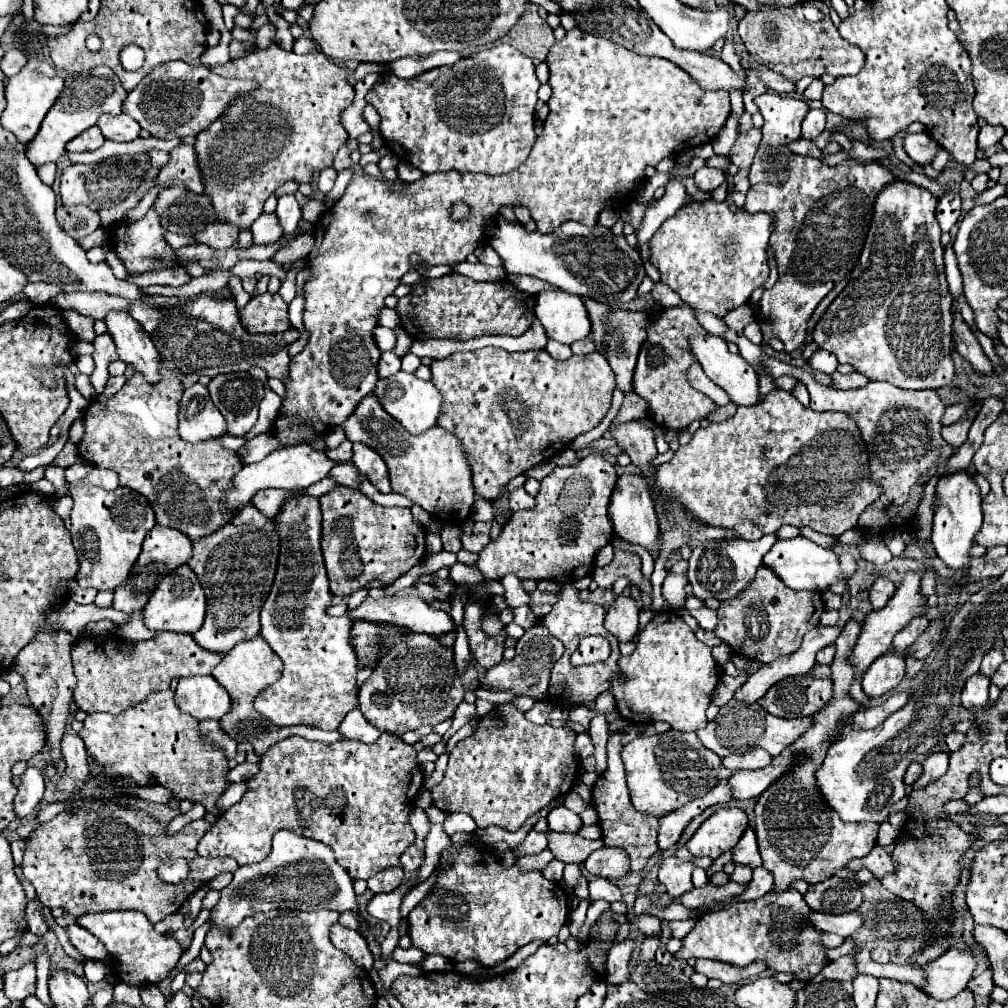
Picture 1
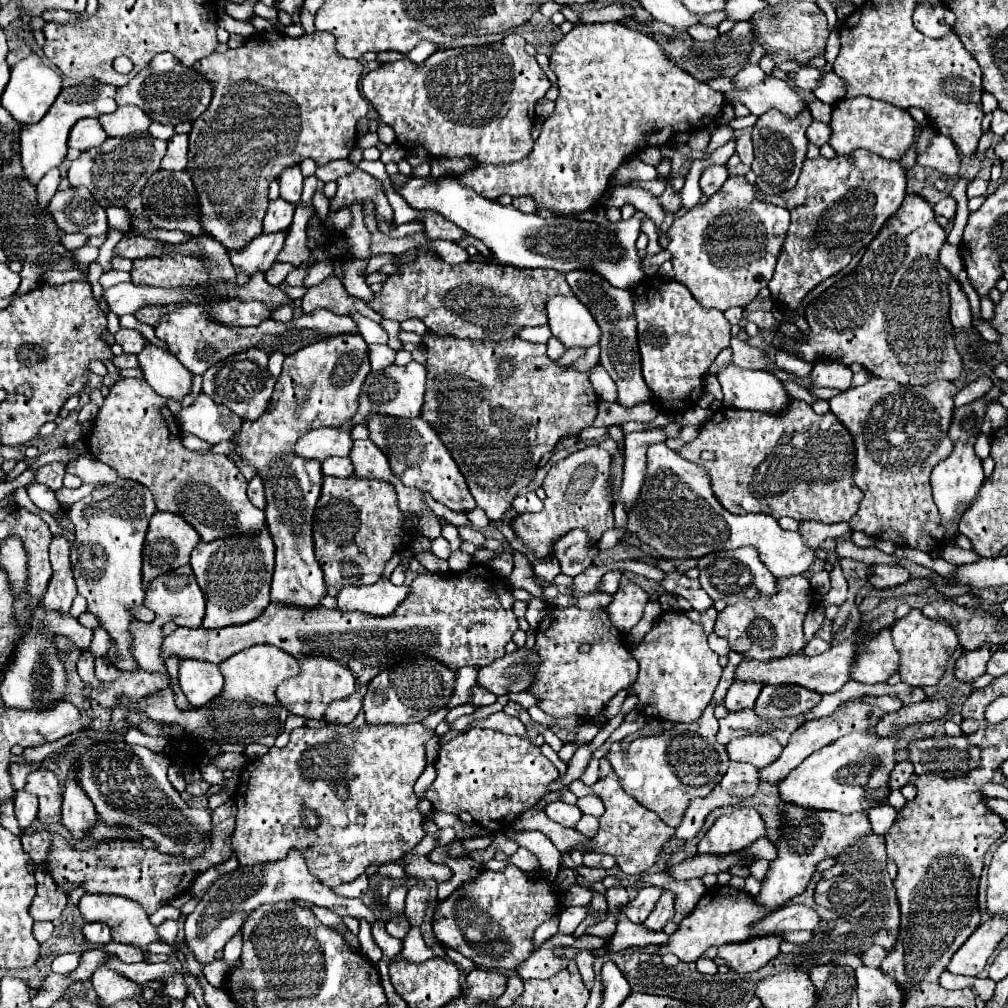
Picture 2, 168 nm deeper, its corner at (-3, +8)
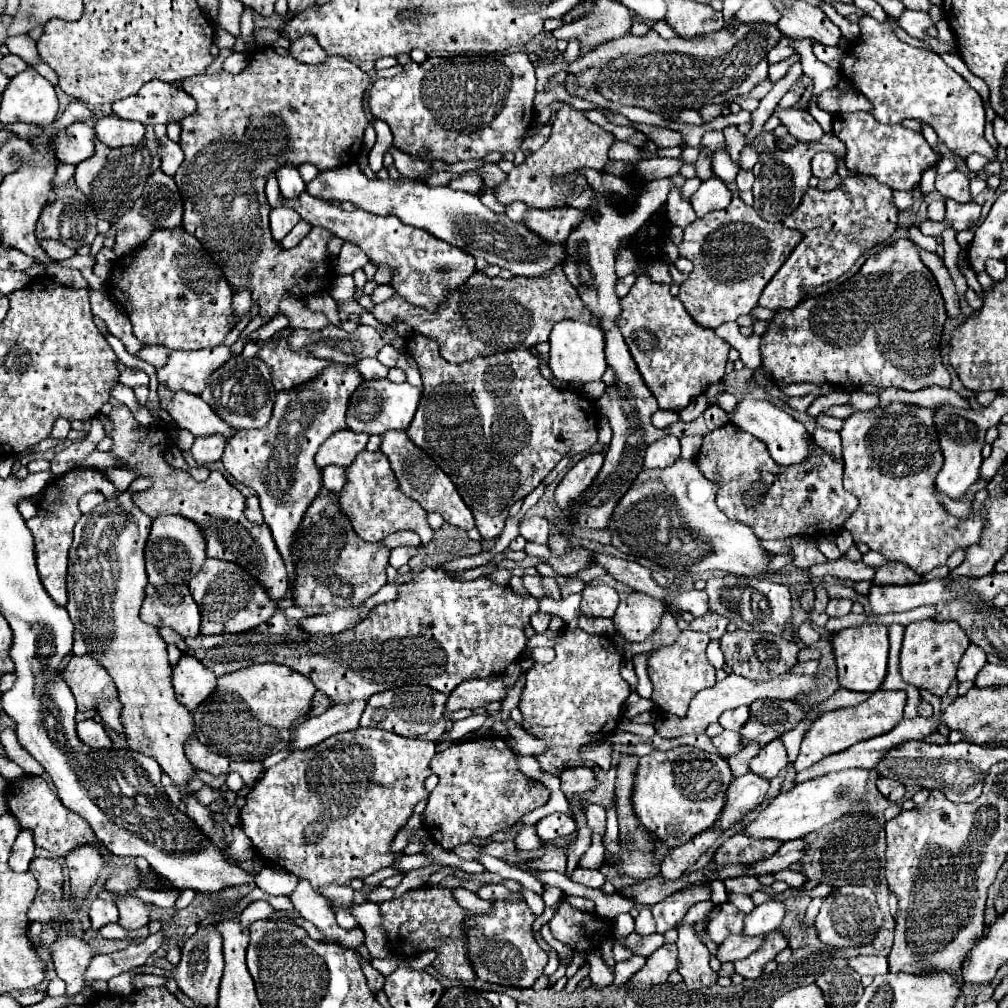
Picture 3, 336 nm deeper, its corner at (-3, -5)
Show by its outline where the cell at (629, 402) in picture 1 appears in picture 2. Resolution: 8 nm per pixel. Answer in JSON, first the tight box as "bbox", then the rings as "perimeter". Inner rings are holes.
{"bbox":[579,427,608,442],"perimeter":[[[589,427],[584,429],[579,435],[579,440],[582,442],[586,442],[592,439],[596,439],[604,436],[608,433],[608,427]]]}

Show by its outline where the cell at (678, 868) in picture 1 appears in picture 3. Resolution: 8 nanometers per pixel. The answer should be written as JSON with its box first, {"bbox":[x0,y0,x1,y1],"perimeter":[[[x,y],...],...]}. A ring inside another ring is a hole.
{"bbox":[677,925,719,989],"perimeter":[[[693,925],[679,927],[679,967],[677,971],[683,977],[683,983],[691,989],[703,989],[717,983],[719,975],[709,967],[709,949],[699,941],[699,935],[693,931]]]}

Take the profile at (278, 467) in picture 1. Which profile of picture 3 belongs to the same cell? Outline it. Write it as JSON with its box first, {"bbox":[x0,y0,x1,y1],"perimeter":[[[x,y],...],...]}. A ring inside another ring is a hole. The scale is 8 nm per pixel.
{"bbox":[315,429,369,469],"perimeter":[[[341,429],[335,431],[317,451],[315,455],[315,465],[319,469],[327,467],[327,465],[341,465],[341,467],[349,467],[357,453],[361,453],[365,449],[369,441],[367,433],[353,433],[351,429]]]}

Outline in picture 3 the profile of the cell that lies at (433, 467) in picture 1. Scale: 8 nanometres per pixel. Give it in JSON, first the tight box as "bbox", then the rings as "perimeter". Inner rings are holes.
{"bbox":[381,431,475,531],"perimeter":[[[387,431],[387,433],[383,433],[381,451],[387,455],[387,459],[389,459],[393,471],[397,475],[399,487],[401,487],[401,491],[405,491],[405,495],[409,495],[411,499],[415,499],[425,511],[437,511],[437,513],[441,513],[441,517],[447,523],[455,525],[455,527],[461,527],[465,531],[469,531],[469,529],[475,527],[473,513],[467,509],[467,505],[459,497],[459,493],[457,493],[455,485],[451,483],[451,479],[435,465],[435,461],[431,457],[425,455],[423,449],[415,447],[407,439],[405,431]]]}

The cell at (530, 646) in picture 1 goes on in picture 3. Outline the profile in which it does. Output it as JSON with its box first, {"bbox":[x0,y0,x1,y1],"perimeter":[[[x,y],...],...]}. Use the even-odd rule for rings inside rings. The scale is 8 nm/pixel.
{"bbox":[445,677,507,713],"perimeter":[[[489,677],[489,679],[471,679],[463,681],[459,687],[453,689],[445,703],[445,713],[453,713],[465,707],[485,707],[491,701],[503,701],[507,697],[507,689],[503,685],[501,677]]]}

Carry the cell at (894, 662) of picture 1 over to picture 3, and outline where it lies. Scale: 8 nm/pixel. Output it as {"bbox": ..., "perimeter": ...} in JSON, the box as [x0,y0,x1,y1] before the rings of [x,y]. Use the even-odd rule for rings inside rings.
{"bbox":[829,623,889,693],"perimeter":[[[881,623],[849,627],[849,629],[829,633],[829,639],[833,645],[835,663],[837,663],[839,685],[851,691],[867,691],[867,693],[877,691],[887,675],[887,653],[889,653],[887,627]]]}

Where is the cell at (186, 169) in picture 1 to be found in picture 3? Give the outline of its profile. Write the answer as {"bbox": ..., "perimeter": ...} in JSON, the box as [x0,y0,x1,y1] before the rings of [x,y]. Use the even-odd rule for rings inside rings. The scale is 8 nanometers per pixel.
{"bbox":[159,137,183,175],"perimeter":[[[167,137],[159,141],[159,157],[161,157],[161,171],[167,175],[175,175],[175,171],[183,163],[183,151],[181,151],[179,143],[175,143]]]}

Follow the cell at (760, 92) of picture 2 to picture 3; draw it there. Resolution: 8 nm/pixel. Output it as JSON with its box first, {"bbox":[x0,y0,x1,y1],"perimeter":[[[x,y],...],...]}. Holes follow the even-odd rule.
{"bbox":[775,109,823,143],"perimeter":[[[775,109],[775,113],[779,115],[781,123],[789,129],[789,133],[793,137],[797,137],[803,143],[809,141],[819,141],[823,137],[823,129],[821,125],[807,113],[801,109]]]}

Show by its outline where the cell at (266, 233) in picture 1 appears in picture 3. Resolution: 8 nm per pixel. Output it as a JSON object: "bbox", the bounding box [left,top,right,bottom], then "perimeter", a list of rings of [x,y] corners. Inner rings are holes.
{"bbox":[271,207,299,241],"perimeter":[[[277,207],[271,211],[271,233],[275,241],[283,241],[283,237],[299,223],[299,213],[287,207]]]}

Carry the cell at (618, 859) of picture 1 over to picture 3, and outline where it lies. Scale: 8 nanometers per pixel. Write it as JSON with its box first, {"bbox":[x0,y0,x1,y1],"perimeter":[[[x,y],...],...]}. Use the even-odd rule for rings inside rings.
{"bbox":[569,867,605,889],"perimeter":[[[577,867],[569,879],[593,889],[599,889],[605,883],[605,875],[599,869],[583,869],[583,867]]]}

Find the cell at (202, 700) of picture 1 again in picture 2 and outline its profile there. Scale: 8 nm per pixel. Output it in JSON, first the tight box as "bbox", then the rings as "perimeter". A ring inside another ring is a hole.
{"bbox":[179,660,223,708],"perimeter":[[[189,660],[179,662],[179,684],[187,702],[193,708],[201,708],[221,694],[223,676],[215,664]]]}

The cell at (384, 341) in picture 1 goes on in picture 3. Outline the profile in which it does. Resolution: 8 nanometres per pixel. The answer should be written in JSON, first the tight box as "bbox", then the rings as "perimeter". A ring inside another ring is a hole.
{"bbox":[377,345,401,367],"perimeter":[[[385,345],[385,347],[379,351],[377,359],[379,359],[383,365],[387,365],[387,367],[395,367],[399,355],[401,355],[401,351],[397,351],[397,349],[391,347],[391,345]]]}

